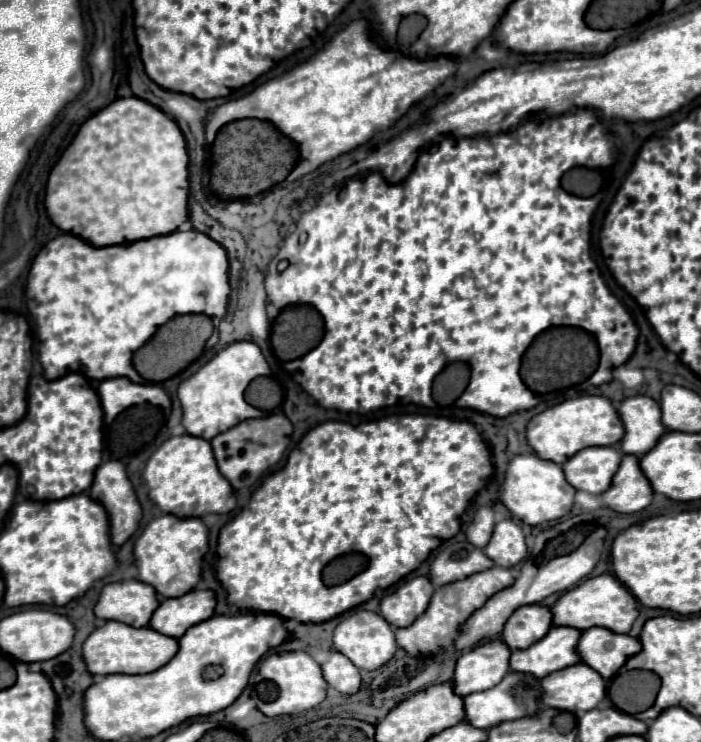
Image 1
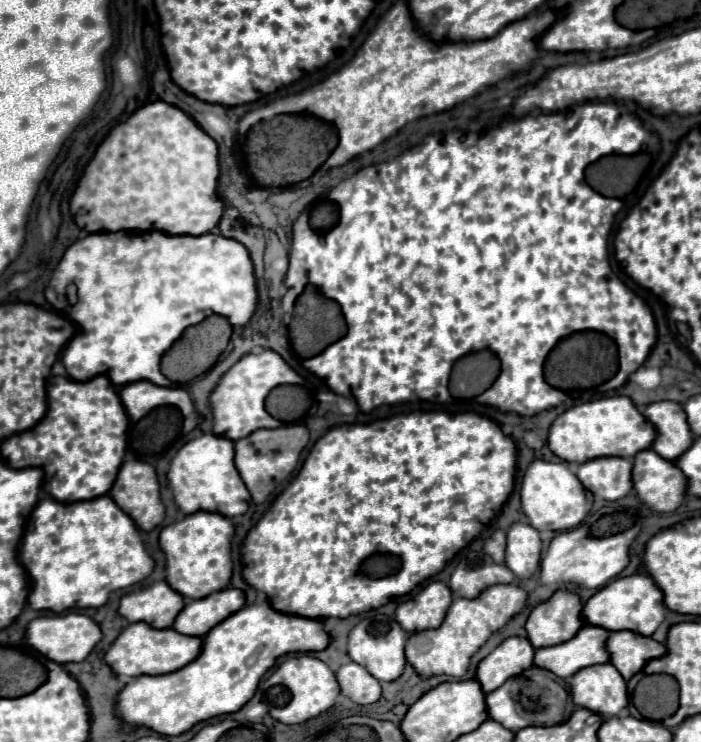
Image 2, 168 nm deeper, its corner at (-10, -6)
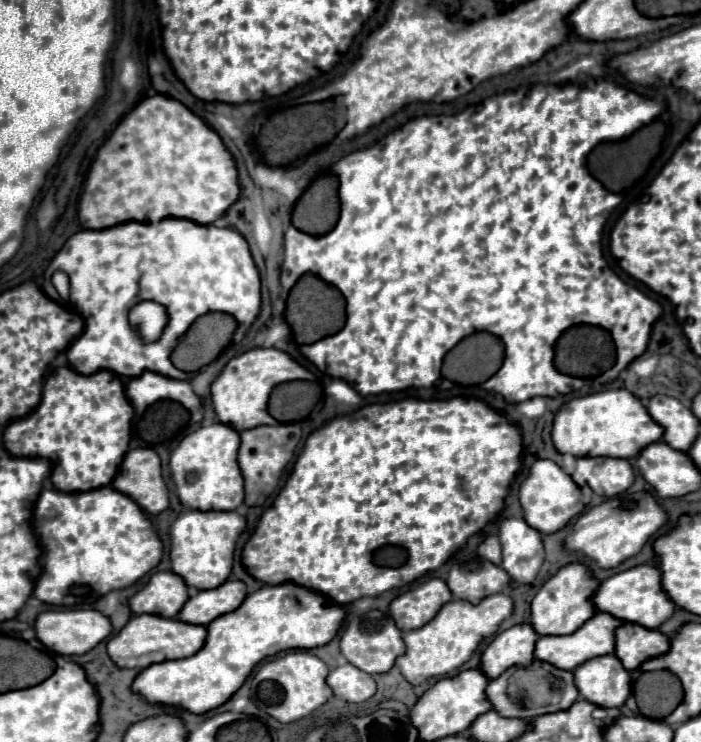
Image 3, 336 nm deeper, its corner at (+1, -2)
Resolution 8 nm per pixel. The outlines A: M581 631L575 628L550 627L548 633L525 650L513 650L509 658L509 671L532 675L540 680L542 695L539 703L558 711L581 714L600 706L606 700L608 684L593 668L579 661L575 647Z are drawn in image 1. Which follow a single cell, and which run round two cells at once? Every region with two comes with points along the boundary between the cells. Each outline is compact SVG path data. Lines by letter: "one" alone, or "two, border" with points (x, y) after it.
A: two, border (579, 662), (552, 671), (540, 680)

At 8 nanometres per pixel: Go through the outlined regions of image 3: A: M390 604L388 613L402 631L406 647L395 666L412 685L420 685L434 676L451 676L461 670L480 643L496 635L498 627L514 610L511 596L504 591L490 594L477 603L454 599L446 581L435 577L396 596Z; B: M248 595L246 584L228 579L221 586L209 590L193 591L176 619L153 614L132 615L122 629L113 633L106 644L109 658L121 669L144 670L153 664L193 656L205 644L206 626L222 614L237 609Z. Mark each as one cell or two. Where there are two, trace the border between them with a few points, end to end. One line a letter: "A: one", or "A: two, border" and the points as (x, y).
A: two, border (453, 599), (447, 601), (430, 620), (419, 627), (402, 631)
B: two, border (175, 619), (190, 623), (205, 627)

